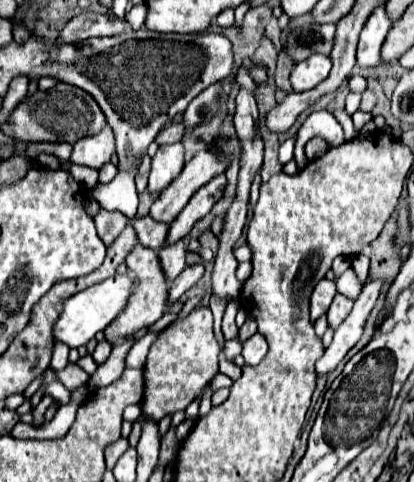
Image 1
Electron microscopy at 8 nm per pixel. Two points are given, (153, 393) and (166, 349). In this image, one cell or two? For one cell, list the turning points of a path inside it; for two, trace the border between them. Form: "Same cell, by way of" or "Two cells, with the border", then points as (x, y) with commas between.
Same cell, by way of (152, 391)

